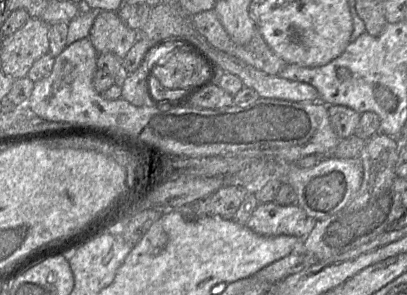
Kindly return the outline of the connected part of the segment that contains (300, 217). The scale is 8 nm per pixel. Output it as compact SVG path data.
M275 201L259 204L246 226L262 236L288 235L306 238L314 221L298 205L281 206Z

